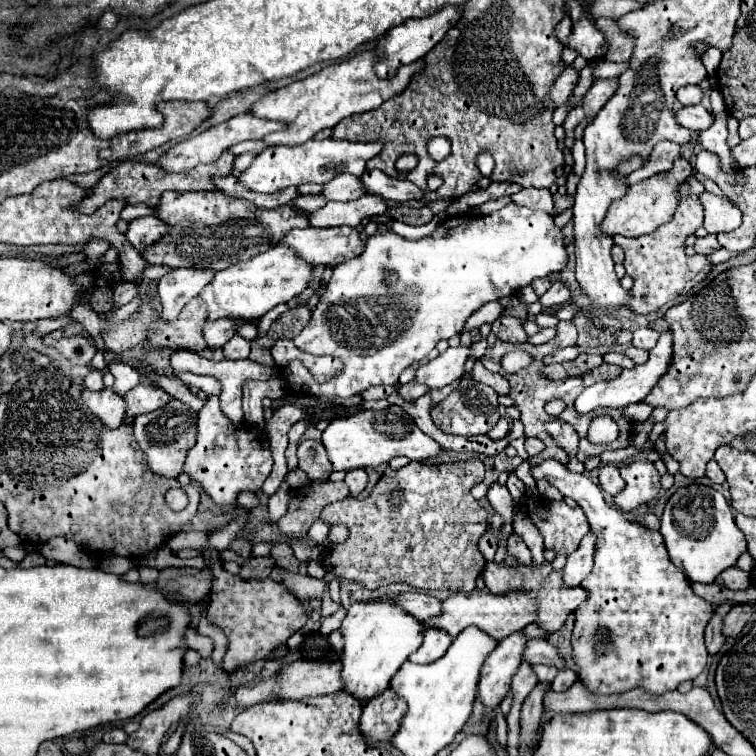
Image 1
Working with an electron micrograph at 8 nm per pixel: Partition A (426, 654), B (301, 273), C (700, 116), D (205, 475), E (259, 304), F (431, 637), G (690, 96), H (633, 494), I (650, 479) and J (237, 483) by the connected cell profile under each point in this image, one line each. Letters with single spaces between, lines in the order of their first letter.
A F
B E
C
D J
G
H I

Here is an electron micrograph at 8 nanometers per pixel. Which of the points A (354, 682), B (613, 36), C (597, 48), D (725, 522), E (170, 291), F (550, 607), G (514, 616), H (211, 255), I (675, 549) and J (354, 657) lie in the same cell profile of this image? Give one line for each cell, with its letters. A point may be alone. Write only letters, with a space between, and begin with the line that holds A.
A J
B
C
D I
E
F
G
H

